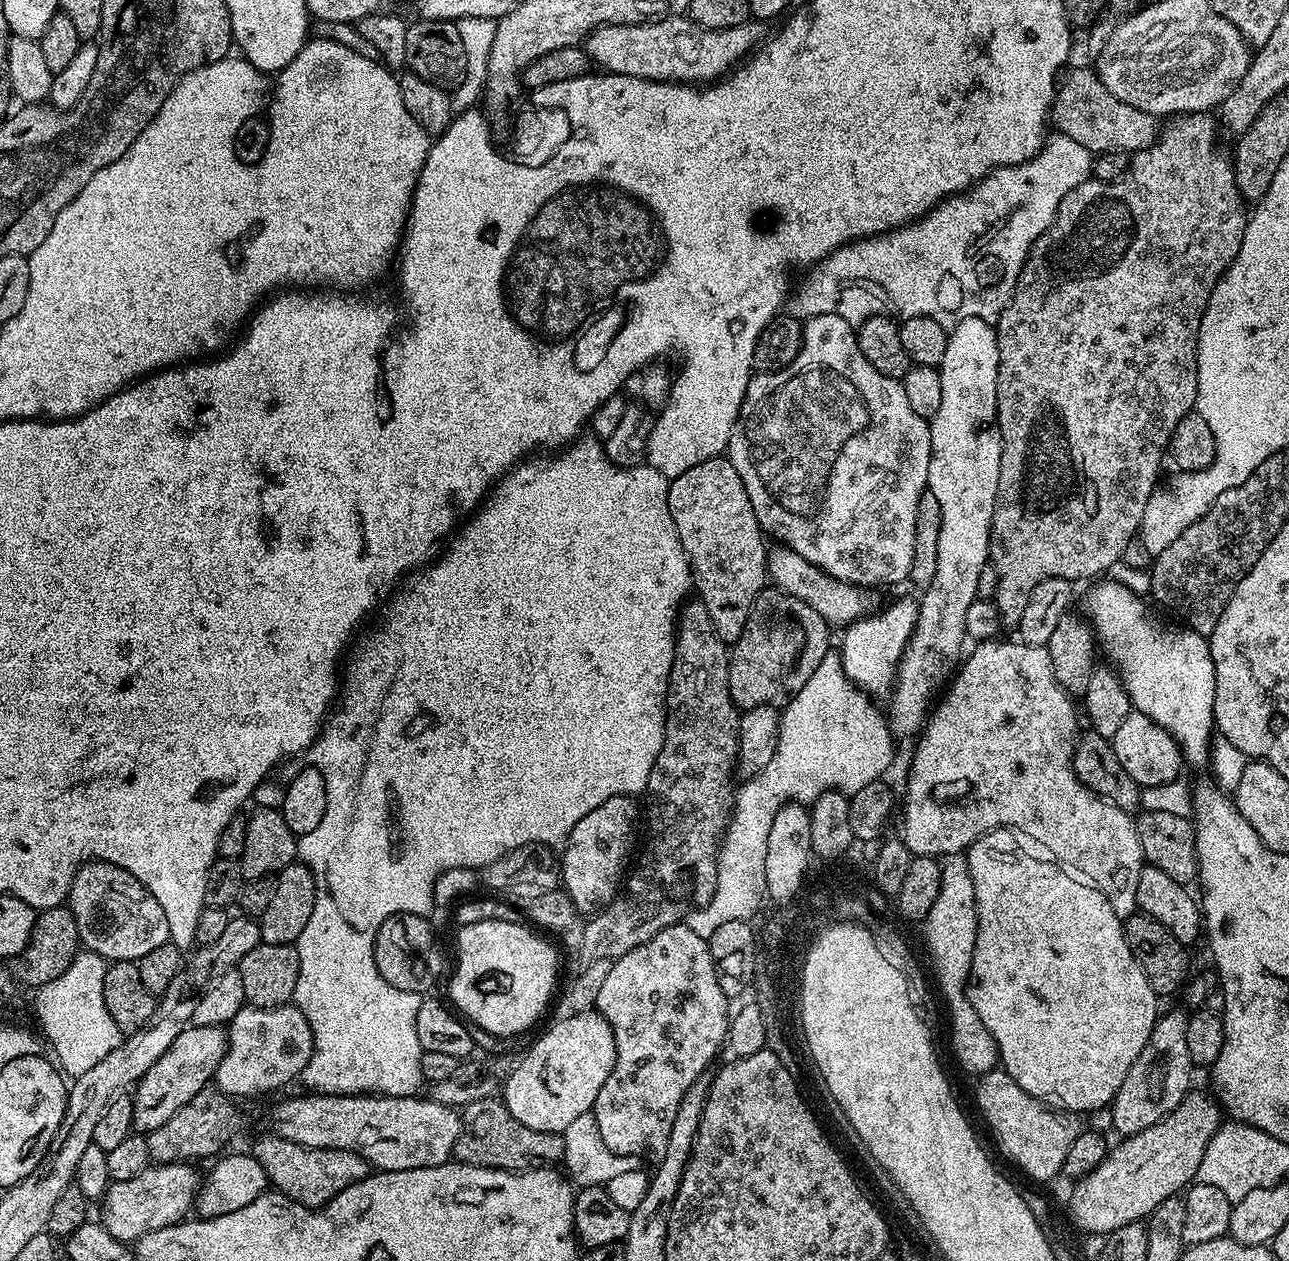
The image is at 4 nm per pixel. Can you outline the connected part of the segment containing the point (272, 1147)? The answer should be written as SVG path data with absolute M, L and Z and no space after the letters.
M265 1134L253 1148L250 1155L266 1170L268 1183L277 1192L289 1196L294 1202L308 1208L319 1208L348 1186L354 1186L370 1174L370 1166L358 1154L350 1150L333 1148L303 1148L281 1136Z

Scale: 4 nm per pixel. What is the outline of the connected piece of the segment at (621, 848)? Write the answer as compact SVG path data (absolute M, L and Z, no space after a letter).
M631 796L610 798L590 810L568 836L564 860L562 856L562 888L581 914L592 914L611 904L625 883L632 843L636 840L636 823L642 820L641 805L639 808L636 803Z

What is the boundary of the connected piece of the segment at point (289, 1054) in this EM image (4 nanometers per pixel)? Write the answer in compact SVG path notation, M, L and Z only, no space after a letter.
M291 1003L280 1008L246 1006L226 1026L228 1049L218 1062L215 1087L233 1098L264 1096L299 1077L312 1057L312 1031L306 1014Z

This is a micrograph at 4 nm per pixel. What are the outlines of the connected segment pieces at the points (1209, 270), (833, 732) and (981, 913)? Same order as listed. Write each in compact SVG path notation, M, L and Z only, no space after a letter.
M1206 112L1171 117L1161 127L1160 135L1153 144L1131 157L1132 165L1125 176L1112 181L1089 178L1070 190L1070 194L1062 198L1054 222L1036 239L1028 252L1018 274L1012 301L995 321L998 342L995 425L1000 430L1002 462L998 474L998 498L994 502L994 518L990 526L988 558L994 570L998 570L995 601L1000 611L1001 625L1019 625L1022 610L1026 610L1026 602L1030 602L1030 594L1038 582L1046 578L1091 581L1108 574L1103 572L1110 571L1115 564L1123 561L1126 542L1139 533L1148 499L1157 491L1160 463L1166 460L1166 449L1176 424L1195 409L1196 394L1201 389L1196 343L1202 314L1225 268L1229 268L1235 260L1250 219L1250 212L1244 209L1244 195L1238 190L1233 161L1229 153L1227 156L1216 149L1216 128L1218 132L1217 117Z
M830 650L814 674L806 681L806 686L794 694L790 703L785 704L780 712L780 729L778 730L778 746L774 750L774 758L762 774L747 777L744 783L744 796L737 795L732 809L732 819L720 846L720 857L716 863L716 893L711 902L704 908L694 911L686 918L687 926L694 934L707 937L710 925L722 922L752 918L766 900L766 844L770 838L770 830L774 826L781 808L789 802L811 806L825 792L839 790L851 794L862 790L862 786L870 786L870 782L881 779L884 771L892 764L892 743L894 737L887 719L882 712L872 705L864 692L860 690L844 672L844 663L840 660L839 651Z
M1005 827L996 828L992 832L985 832L966 849L970 878L974 878L974 898L976 899L976 917L978 918L974 958L972 959L972 969L968 975L970 1006L974 1006L978 1018L982 1018L982 1026L986 1026L986 1030L990 1030L990 1034L994 1038L999 1067L1007 1076L1014 1078L1014 1082L1018 1082L1018 1086L1022 1086L1022 1090L1026 1090L1026 1094L1069 1114L1096 1112L1099 1108L1107 1109L1118 1094L1130 1066L1134 1066L1138 1054L1142 1054L1142 1050L1154 1030L1158 1015L1158 1009L1156 1009L1158 997L1150 986L1142 966L1138 966L1138 962L1126 942L1122 918L1118 914L1114 914L1114 906L1110 906L1108 899L1097 888L1093 888L1091 884L1077 878L1071 871L1061 867L1059 863L1048 858L1039 860L1038 857L1031 856L1016 839L1018 836L1015 831Z

